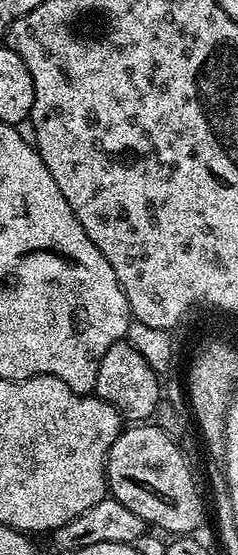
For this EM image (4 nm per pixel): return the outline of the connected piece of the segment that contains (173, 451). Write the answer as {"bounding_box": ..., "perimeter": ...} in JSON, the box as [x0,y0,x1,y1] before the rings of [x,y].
{"bounding_box":[106,423,204,536],"perimeter":[[[153,423],[125,427],[109,448],[106,480],[111,497],[163,533],[186,536],[203,522],[204,506],[194,479],[176,441]]]}

